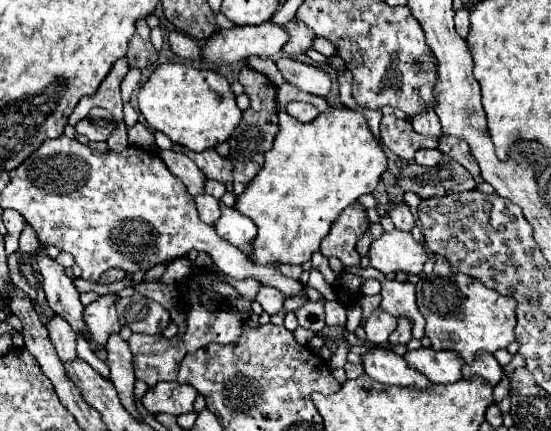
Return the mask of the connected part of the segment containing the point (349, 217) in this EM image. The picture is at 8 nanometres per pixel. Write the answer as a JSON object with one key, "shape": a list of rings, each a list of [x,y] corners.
{"shape":[[[354,202],[346,210],[342,210],[342,214],[336,218],[330,234],[322,240],[320,252],[326,258],[336,256],[342,264],[358,266],[360,254],[356,250],[356,244],[368,228],[370,228],[370,220],[368,220],[366,208]]]}

